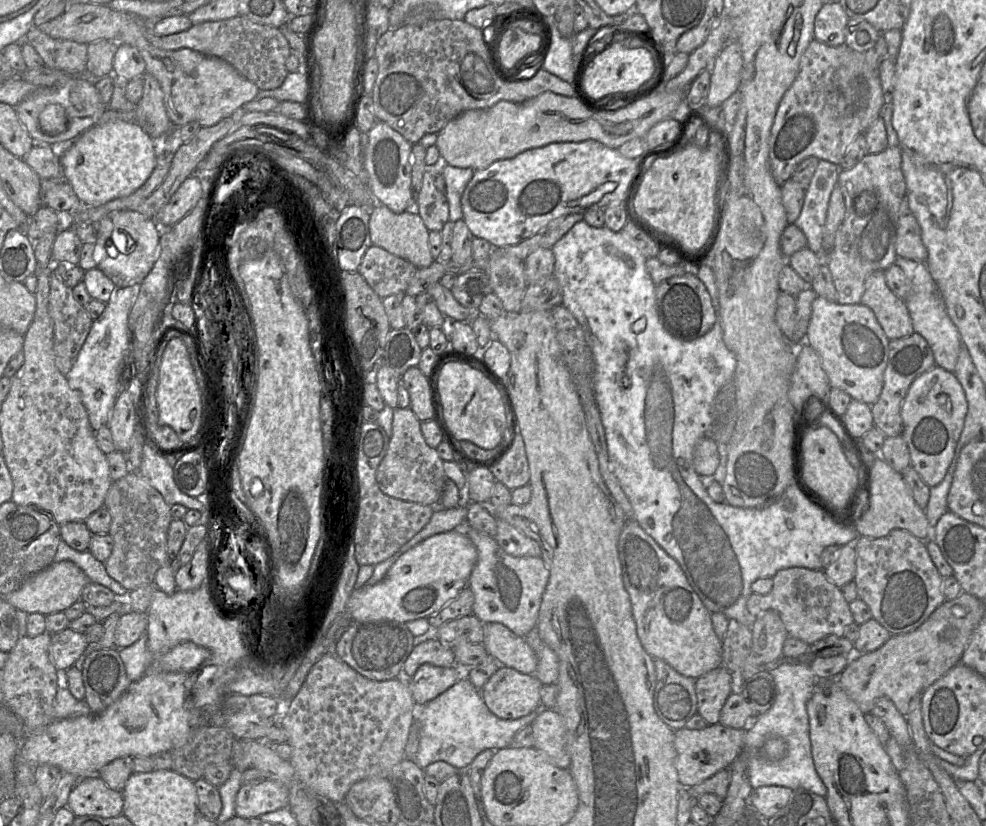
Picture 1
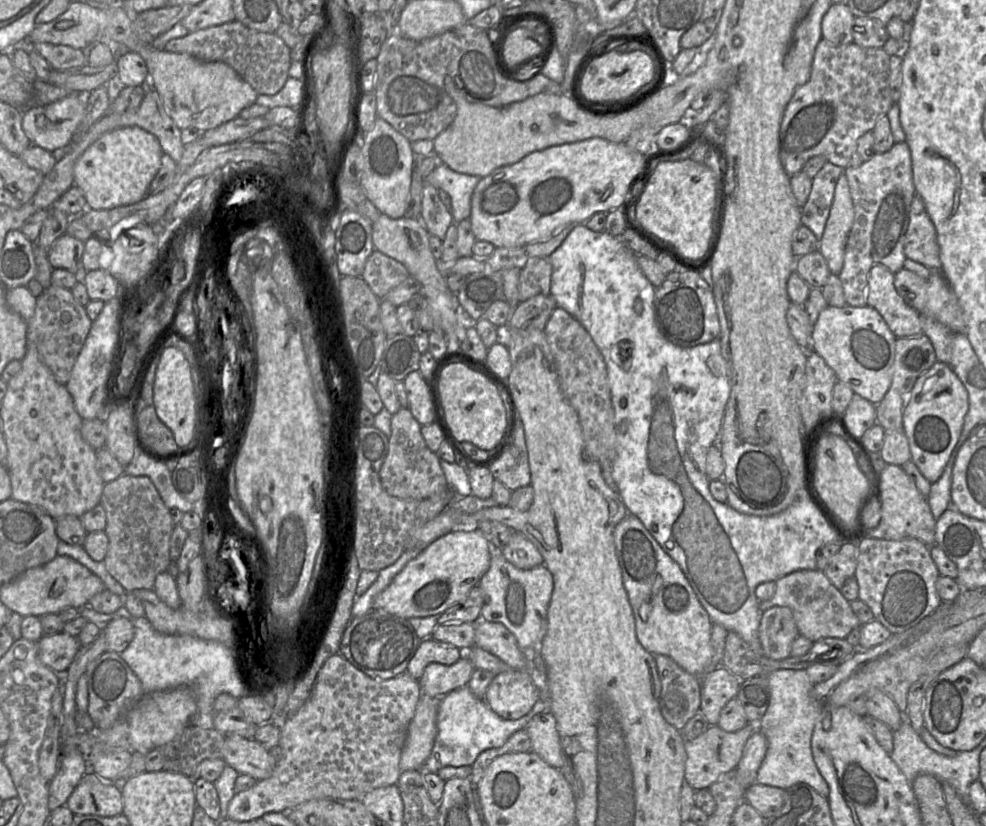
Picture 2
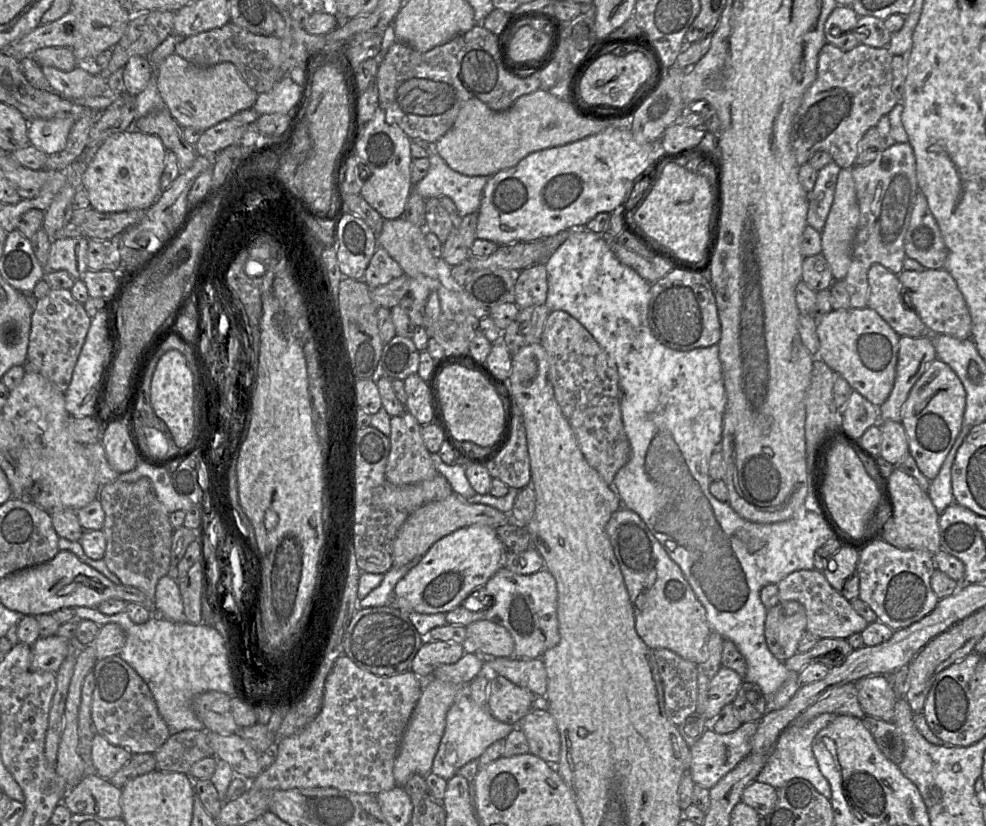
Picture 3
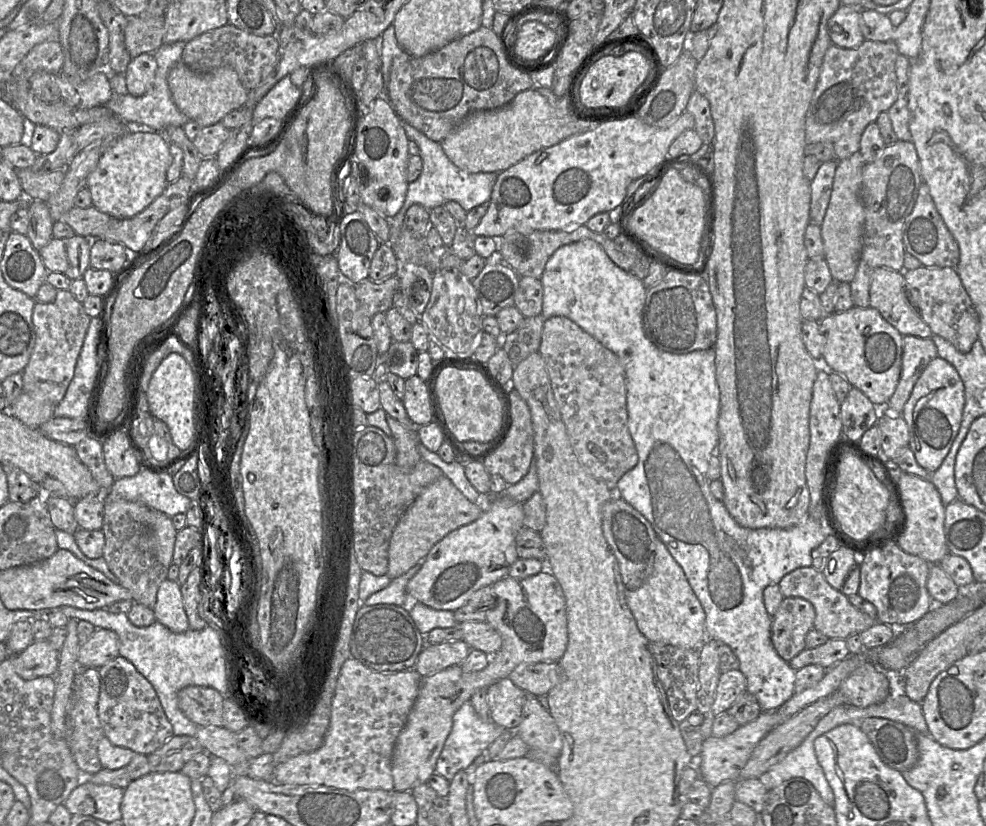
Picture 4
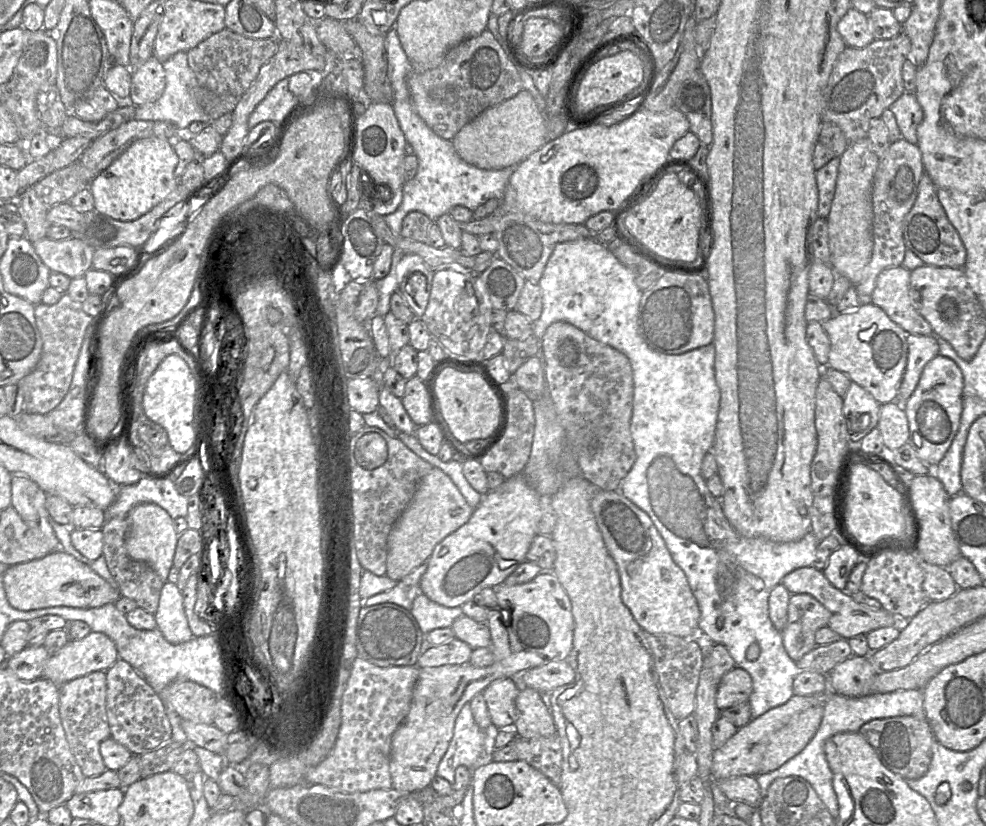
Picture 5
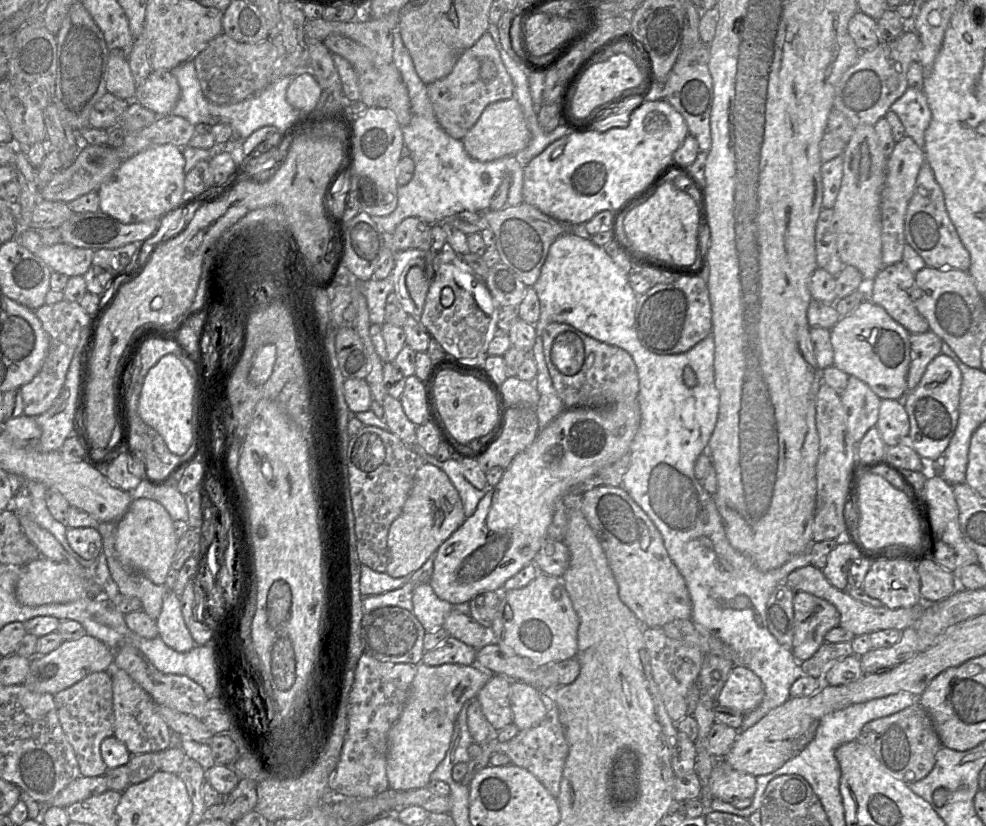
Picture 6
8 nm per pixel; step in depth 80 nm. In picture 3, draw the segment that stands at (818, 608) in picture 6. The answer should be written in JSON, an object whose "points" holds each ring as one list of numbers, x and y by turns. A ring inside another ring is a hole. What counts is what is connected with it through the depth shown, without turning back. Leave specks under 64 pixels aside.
{"points":[[780,601,776,606,767,610,764,634,771,653,784,662,796,654,799,641,806,632,807,617,805,608,797,601]]}

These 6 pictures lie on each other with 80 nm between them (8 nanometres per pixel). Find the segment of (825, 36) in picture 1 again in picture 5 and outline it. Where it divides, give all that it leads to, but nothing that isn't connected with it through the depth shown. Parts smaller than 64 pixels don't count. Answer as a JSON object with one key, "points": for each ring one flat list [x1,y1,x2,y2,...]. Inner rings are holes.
{"points":[[854,7,841,18,837,30,846,45,852,48,863,48,875,40,868,23,868,16]]}

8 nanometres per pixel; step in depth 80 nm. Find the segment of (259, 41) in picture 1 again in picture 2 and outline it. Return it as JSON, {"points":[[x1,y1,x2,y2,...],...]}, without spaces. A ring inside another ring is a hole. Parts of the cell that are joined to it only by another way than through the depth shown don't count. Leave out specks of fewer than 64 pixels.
{"points":[[234,20,211,26,184,37,171,39,165,50,173,53,187,53,202,61,221,61,230,65,258,93,277,94,289,78,291,49,275,33,265,33,251,29]]}

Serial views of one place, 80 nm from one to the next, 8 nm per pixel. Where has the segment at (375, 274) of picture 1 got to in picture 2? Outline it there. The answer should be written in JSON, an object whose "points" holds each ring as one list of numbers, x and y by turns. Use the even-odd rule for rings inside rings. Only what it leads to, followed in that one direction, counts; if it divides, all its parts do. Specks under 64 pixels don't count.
{"points":[[374,250,365,263,361,277,379,299,384,299,409,275,403,264,378,250]]}

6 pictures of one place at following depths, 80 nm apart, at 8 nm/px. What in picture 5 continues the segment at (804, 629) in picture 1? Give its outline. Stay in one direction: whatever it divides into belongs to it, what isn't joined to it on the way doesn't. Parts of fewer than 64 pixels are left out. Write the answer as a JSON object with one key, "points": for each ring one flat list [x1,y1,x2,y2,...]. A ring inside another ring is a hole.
{"points":[[813,566,793,570,783,577,781,584,791,594,809,594,818,600,831,613,827,627,846,640,859,634,866,635,878,628,899,626,903,623,898,615,894,615,883,608,874,609,865,604,855,602,848,592,834,587,823,572]]}

